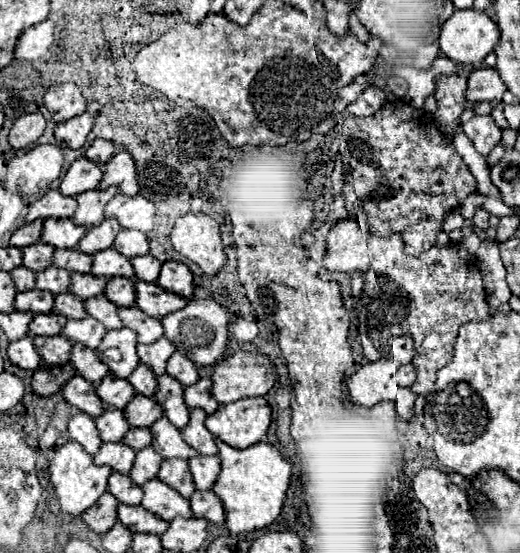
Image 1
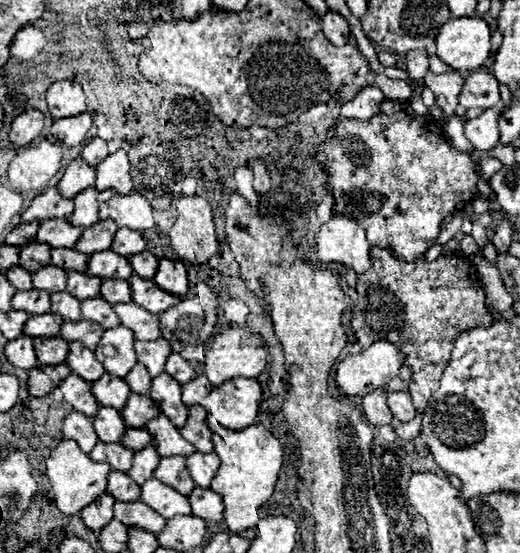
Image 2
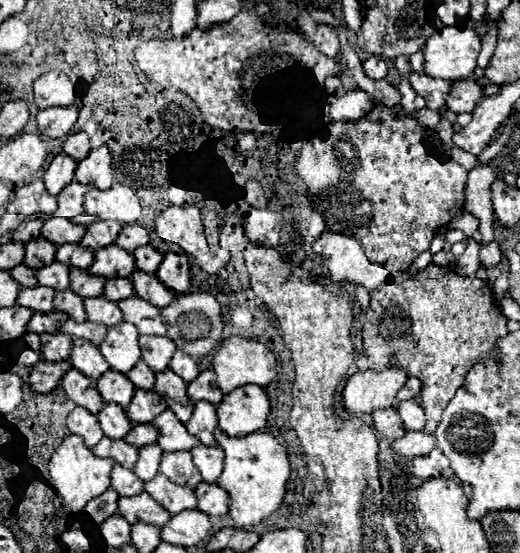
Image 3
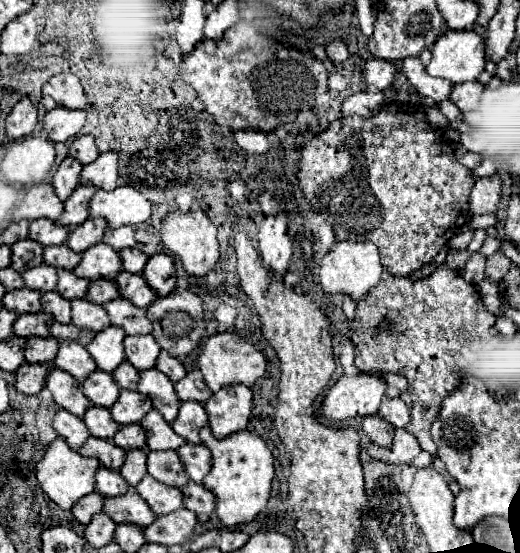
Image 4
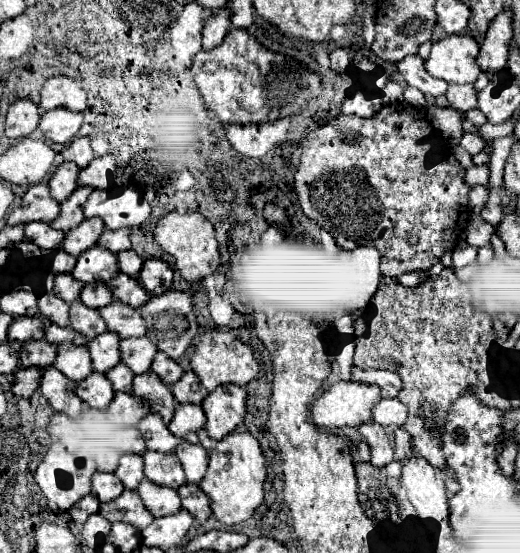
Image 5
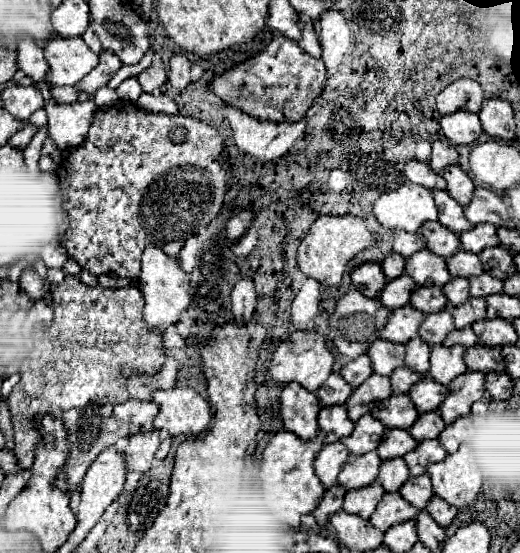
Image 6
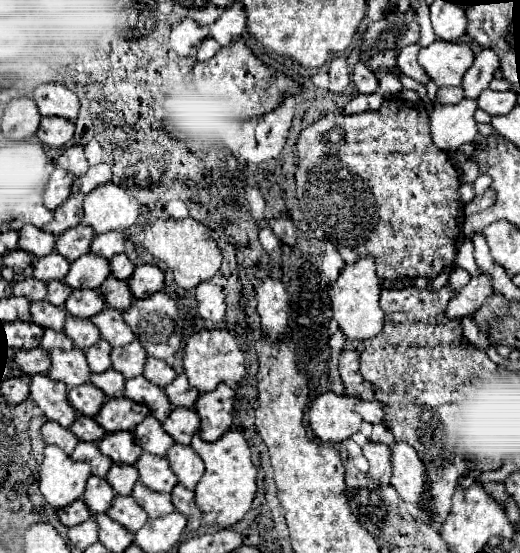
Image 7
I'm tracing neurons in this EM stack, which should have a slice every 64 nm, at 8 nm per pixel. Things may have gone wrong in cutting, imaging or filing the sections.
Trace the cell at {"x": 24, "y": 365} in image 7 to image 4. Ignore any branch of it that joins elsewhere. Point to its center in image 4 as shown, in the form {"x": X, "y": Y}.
{"x": 38, "y": 350}

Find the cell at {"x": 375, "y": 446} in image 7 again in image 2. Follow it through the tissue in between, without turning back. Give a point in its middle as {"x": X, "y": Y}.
{"x": 376, "y": 405}

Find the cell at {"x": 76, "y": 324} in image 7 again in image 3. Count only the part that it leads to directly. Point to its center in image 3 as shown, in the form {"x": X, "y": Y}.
{"x": 101, "y": 310}

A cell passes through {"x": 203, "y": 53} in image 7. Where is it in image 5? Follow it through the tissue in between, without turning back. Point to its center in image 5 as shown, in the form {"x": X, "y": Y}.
{"x": 217, "y": 26}

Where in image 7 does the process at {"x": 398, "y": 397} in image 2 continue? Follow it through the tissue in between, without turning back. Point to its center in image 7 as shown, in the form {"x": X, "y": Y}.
{"x": 372, "y": 412}

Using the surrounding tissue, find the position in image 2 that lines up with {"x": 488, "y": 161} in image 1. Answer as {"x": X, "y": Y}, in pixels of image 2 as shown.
{"x": 488, "y": 164}

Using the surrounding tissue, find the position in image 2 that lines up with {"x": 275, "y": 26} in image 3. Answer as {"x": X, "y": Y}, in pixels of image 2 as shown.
{"x": 283, "y": 19}

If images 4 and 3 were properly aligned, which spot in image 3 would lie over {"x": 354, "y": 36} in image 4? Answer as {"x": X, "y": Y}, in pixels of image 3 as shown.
{"x": 344, "y": 35}

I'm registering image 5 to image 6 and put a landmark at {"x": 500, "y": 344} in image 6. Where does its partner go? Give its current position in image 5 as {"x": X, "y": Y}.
{"x": 19, "y": 344}

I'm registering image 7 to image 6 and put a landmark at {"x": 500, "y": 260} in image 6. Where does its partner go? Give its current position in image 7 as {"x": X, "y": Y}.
{"x": 19, "y": 260}

